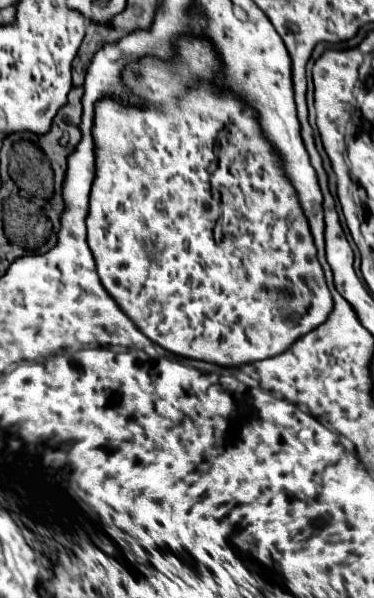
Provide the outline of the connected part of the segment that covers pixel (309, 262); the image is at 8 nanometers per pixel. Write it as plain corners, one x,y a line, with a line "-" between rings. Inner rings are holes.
183,32
183,36
175,40
175,56
171,56
171,60
159,60
159,56
143,56
143,60
135,60
135,64
127,64
127,68
123,68
123,84
127,84
127,88
131,88
131,94
139,98
137,106
119,104
119,100
99,100
99,104
95,104
93,136
95,136
97,162
95,162
95,180
93,180
93,190
91,190
89,216
87,216
87,240
95,256
97,274
101,278
103,288
111,294
117,306
133,320
133,324
149,340
153,340
155,344
163,346
165,350
177,356
213,362
219,366
241,366
241,364
265,360
265,358
285,352
299,336
319,326
331,314
333,298
327,288
323,268
317,260
315,242
313,242
307,218
303,216
299,196
295,196
295,188
291,188
291,180
287,180
287,174
283,172
283,166
279,164
279,156
275,156
275,148
271,148
271,140
263,136
256,111
233,92
219,92
212,85
220,67
219,52
215,52
215,46
211,46
211,40
207,40
207,36
195,36
193,32
-
217,140
219,140
217,170
213,170
211,174
209,164
215,160
213,148
-
211,190
219,190
223,208
219,208
-
273,200
275,200
275,208
269,208
267,202
273,202
-
221,216
223,216
223,238
221,242
217,242
213,236
213,228

